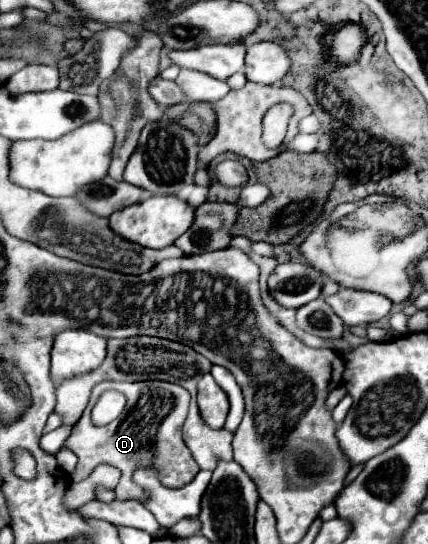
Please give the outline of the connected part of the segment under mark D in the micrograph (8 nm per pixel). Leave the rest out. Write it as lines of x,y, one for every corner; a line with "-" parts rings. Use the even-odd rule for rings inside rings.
102,381
92,389
90,403
78,419
74,433
66,441
66,447
78,457
78,465
72,471
72,483
86,479
92,469
100,463
114,465
122,471
122,479
118,483
118,499
136,499
136,483
132,481
132,473
140,465
152,465
160,469
160,481
166,487
184,487
190,483
200,471
198,463
192,459
192,453
182,441
182,425
186,421
190,395
184,387
166,383
166,381
140,381
140,383
124,383
124,381
-
116,389
126,395
126,407
118,419
104,427
96,427
90,421
90,409
98,401
100,393

